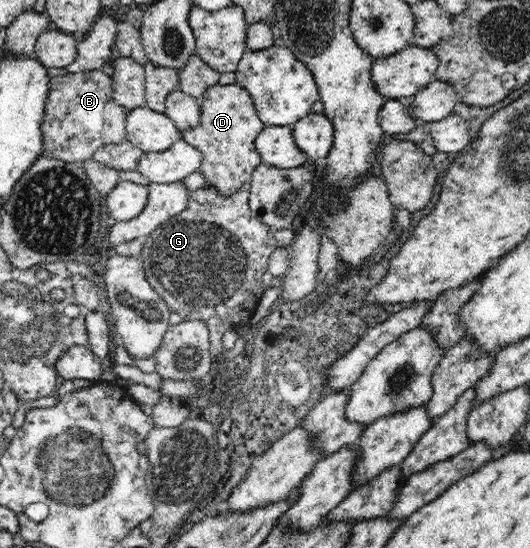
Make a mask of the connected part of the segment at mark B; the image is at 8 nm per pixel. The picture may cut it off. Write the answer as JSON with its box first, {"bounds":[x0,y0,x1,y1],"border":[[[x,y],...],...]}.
{"bounds":[43,71,128,163],"border":[[[103,71],[70,73],[65,77],[53,77],[49,81],[51,91],[43,120],[43,144],[45,155],[67,163],[82,163],[94,157],[95,151],[105,145],[121,145],[127,141],[126,119],[128,110],[113,100],[113,79]]]}

